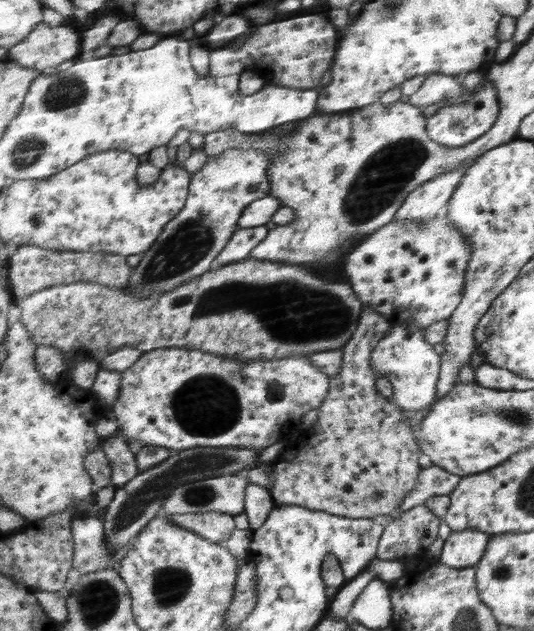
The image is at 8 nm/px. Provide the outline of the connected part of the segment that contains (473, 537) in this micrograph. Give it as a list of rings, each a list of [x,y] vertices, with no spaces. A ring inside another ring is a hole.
[[[468,529],[463,531],[451,531],[449,537],[444,541],[444,549],[440,553],[439,559],[436,561],[428,561],[429,564],[434,562],[443,564],[453,568],[467,568],[475,566],[483,557],[487,543],[489,543],[490,535],[477,531],[477,529]]]

